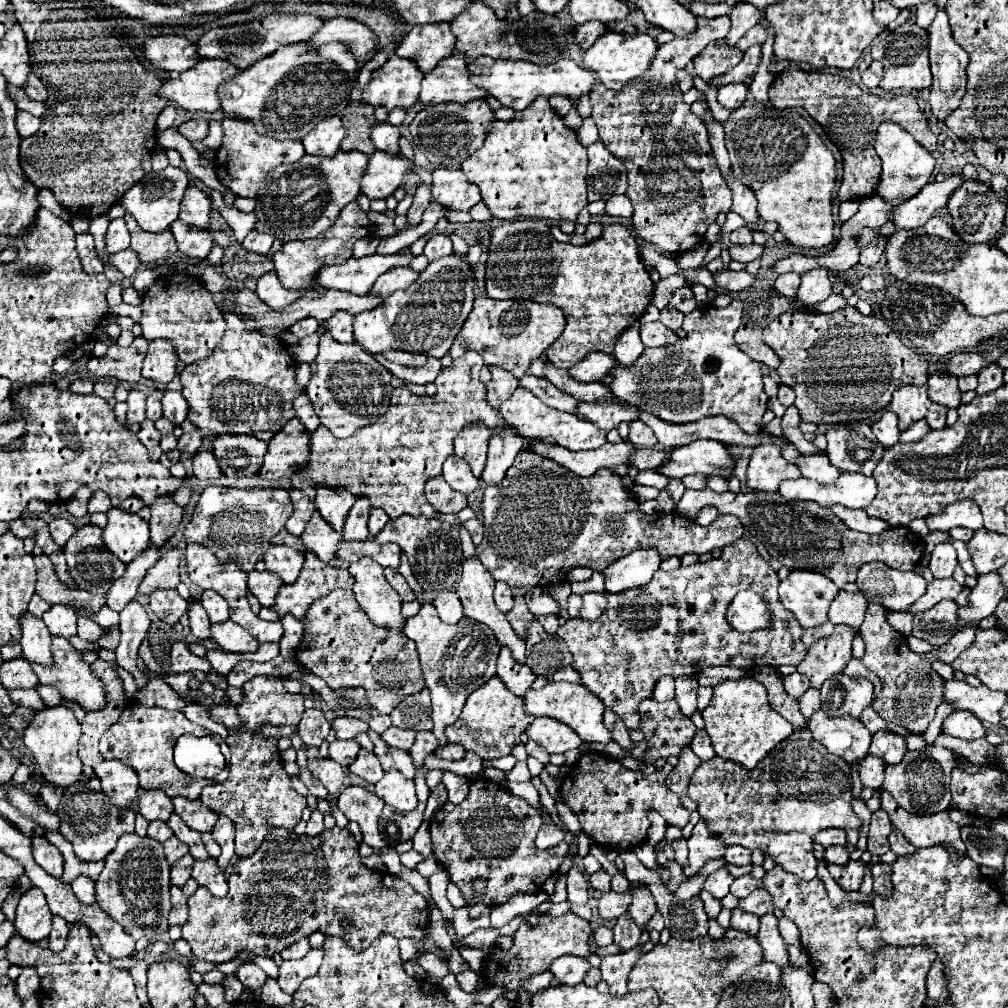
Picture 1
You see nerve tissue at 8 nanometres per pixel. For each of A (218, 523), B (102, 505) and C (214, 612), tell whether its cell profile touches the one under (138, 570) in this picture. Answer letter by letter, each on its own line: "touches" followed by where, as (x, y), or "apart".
A: apart
B: apart
C: apart

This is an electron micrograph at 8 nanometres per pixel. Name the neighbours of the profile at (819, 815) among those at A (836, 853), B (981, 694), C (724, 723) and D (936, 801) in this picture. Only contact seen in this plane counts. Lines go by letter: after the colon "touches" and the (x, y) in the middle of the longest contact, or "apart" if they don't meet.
A: apart
B: apart
C: touches (760, 761)
D: apart

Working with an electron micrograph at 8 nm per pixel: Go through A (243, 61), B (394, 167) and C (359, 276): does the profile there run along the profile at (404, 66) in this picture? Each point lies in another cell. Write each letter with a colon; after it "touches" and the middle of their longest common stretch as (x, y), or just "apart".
A: apart
B: apart
C: apart

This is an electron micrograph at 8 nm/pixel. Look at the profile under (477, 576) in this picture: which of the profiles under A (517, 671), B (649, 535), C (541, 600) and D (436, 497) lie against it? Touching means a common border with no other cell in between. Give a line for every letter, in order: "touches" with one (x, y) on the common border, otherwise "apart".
A: touches (513, 656)
B: touches (486, 568)
C: apart
D: apart

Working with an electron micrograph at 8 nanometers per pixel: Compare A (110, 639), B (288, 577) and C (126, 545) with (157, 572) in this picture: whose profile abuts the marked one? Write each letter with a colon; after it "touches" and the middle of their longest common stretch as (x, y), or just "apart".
A: apart
B: apart
C: apart

